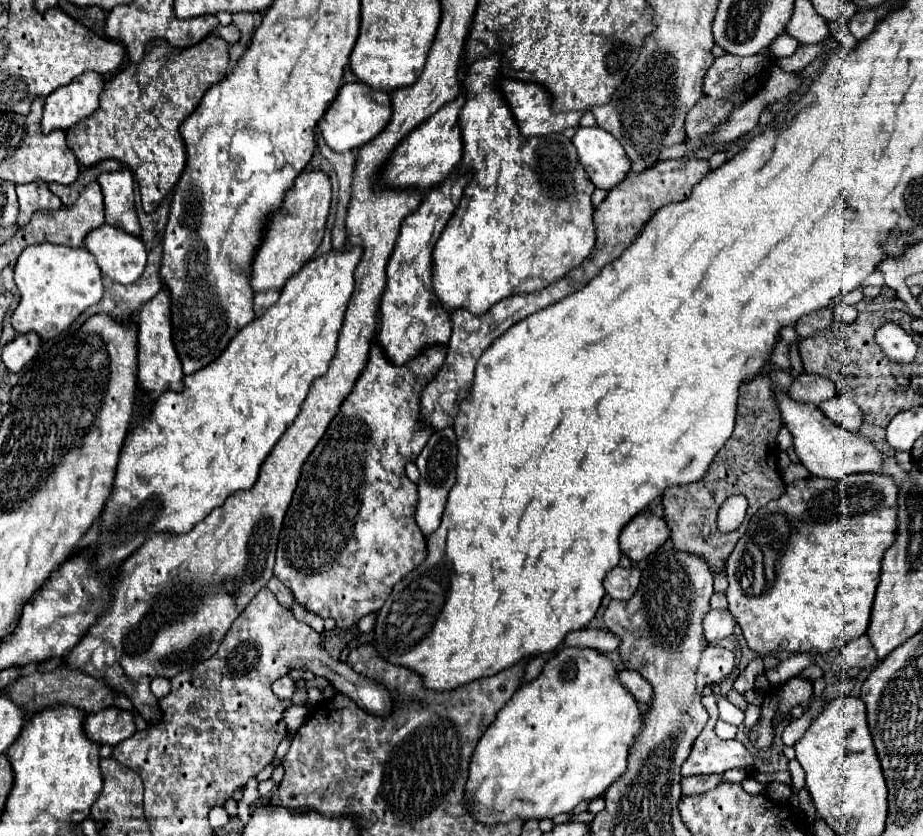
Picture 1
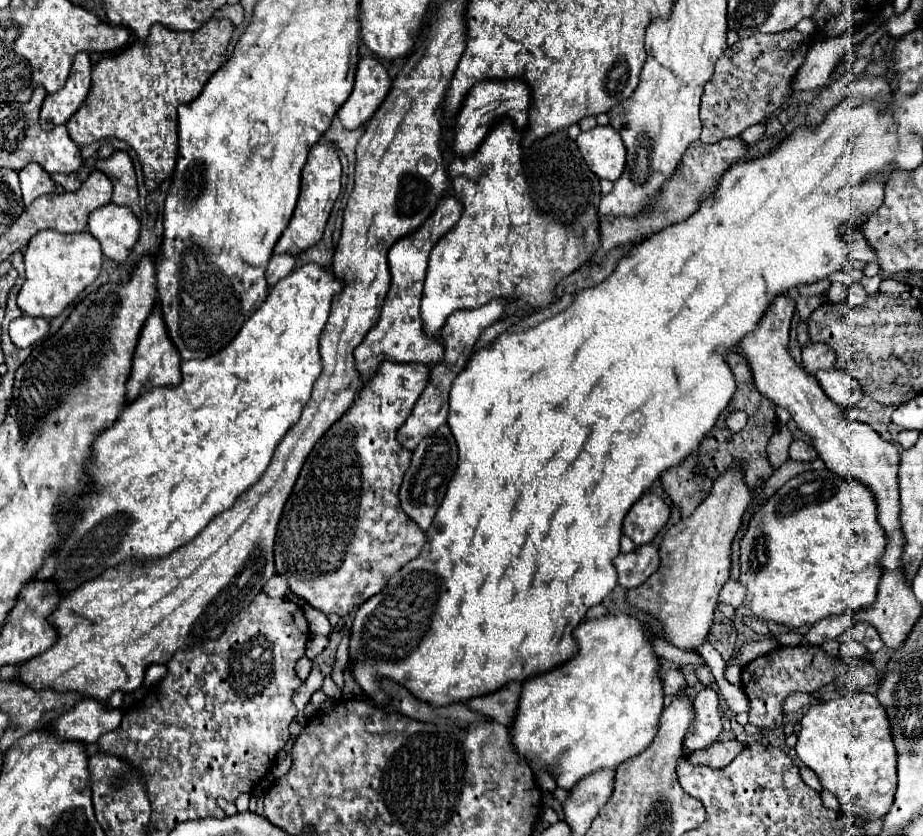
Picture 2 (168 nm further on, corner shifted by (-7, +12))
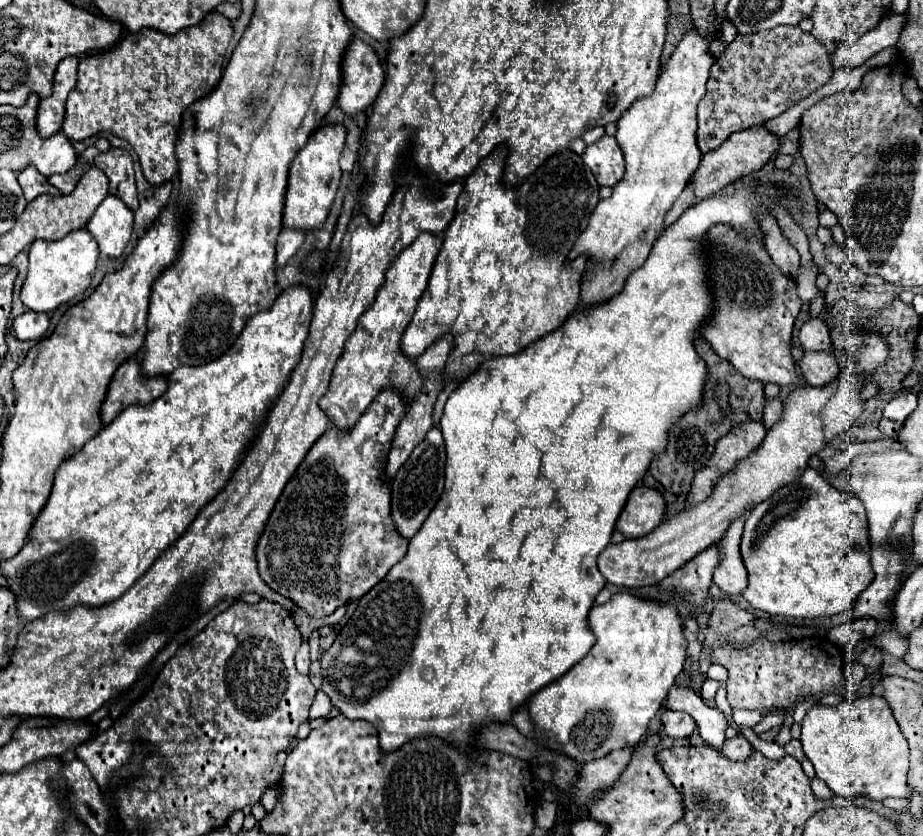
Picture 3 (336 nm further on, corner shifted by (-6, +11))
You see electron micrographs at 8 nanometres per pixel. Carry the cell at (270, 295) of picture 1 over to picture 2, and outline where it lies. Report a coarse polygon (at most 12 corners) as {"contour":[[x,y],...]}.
{"contour":[[273,255],[267,267],[269,289],[295,267],[295,257]]}

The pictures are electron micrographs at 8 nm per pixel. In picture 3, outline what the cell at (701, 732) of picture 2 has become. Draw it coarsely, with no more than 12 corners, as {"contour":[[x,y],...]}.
{"contour":[[668,710],[660,730],[670,738],[688,738],[696,722],[686,712]]}

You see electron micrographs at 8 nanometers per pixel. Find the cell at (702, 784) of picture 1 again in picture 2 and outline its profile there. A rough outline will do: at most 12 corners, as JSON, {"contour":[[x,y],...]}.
{"contour":[[717,741],[705,751],[689,753],[693,765],[721,769],[741,753],[743,745]]}

